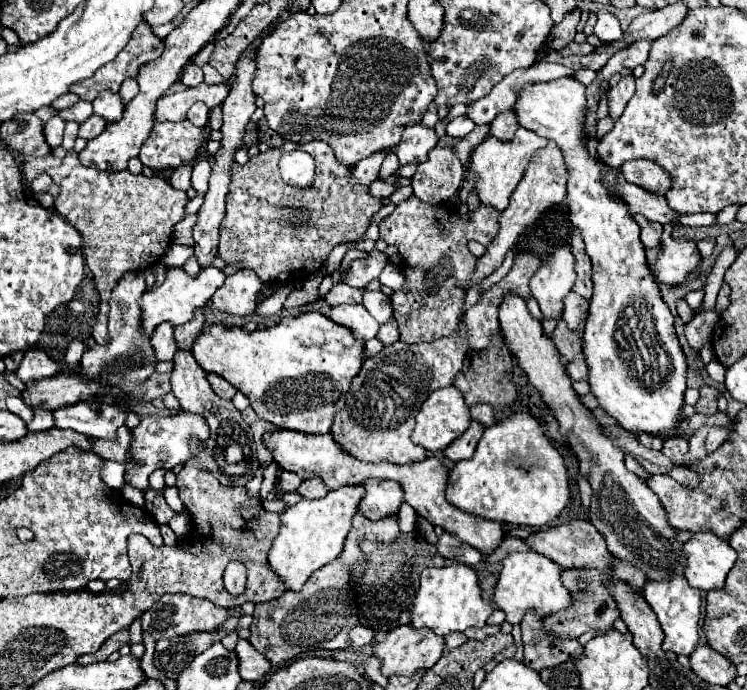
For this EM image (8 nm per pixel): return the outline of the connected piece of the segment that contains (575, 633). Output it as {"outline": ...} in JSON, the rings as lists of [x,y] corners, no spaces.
{"outline":[[[566,569],[562,575],[564,587],[572,593],[572,605],[564,611],[554,613],[550,619],[546,619],[546,629],[554,631],[562,637],[580,637],[582,633],[590,629],[600,629],[600,633],[606,633],[614,619],[620,617],[620,611],[616,607],[616,601],[604,587],[604,577],[596,569]]]}

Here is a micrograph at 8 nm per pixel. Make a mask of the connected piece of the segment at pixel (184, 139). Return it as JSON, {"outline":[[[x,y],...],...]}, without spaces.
{"outline":[[[188,119],[176,123],[154,123],[154,129],[140,151],[140,161],[154,171],[174,169],[184,161],[192,161],[210,139],[210,133],[196,127]]]}

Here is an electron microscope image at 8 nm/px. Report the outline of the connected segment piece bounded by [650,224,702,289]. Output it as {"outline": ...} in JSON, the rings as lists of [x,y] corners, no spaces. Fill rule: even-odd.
{"outline":[[[673,224],[664,225],[662,243],[656,255],[656,261],[650,265],[654,271],[656,283],[660,287],[676,289],[686,283],[686,279],[698,269],[702,263],[700,251],[696,247],[696,241],[690,239],[672,239]]]}

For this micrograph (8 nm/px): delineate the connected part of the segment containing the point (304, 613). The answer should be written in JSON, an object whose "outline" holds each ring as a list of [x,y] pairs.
{"outline":[[[354,515],[352,531],[346,537],[344,551],[338,559],[324,565],[320,571],[304,583],[302,591],[286,591],[282,597],[258,603],[254,609],[254,621],[250,627],[250,643],[264,655],[272,665],[288,663],[302,655],[302,651],[314,649],[346,649],[350,647],[350,631],[360,625],[358,619],[358,595],[352,587],[354,567],[368,567],[364,553],[360,551],[360,541],[380,541],[392,543],[400,535],[398,517],[391,516],[380,521],[370,521],[364,515]]]}

